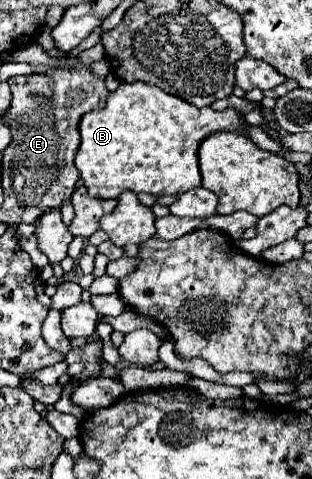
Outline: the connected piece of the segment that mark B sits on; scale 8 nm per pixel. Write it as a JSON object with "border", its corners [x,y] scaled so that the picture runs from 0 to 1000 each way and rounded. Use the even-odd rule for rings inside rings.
{"border":[[[388,173],[362,194],[349,194],[343,219],[330,228],[285,232],[260,244],[253,257],[260,303],[240,324],[240,349],[253,353],[260,374],[292,411],[369,415],[394,395],[420,395],[433,403],[484,403],[497,411],[593,403],[644,386],[631,307],[663,282],[708,269],[785,278],[772,240],[753,228],[721,232],[683,232],[676,223],[638,228],[471,173]]]}

